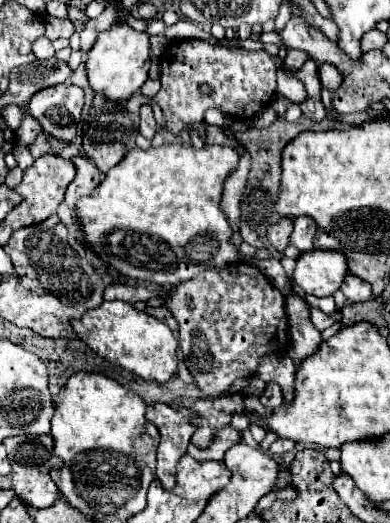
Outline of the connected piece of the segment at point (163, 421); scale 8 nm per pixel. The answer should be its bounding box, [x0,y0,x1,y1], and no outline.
[147,404,195,490]

